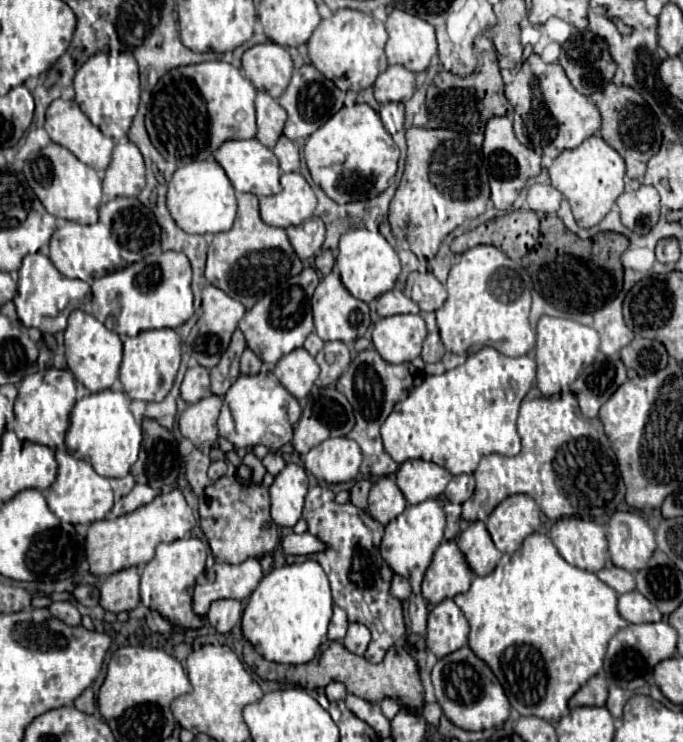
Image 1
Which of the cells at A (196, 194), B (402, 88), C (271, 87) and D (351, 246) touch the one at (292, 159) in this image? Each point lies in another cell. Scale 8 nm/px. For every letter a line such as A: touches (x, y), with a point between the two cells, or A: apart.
A: apart
B: apart
C: apart
D: apart

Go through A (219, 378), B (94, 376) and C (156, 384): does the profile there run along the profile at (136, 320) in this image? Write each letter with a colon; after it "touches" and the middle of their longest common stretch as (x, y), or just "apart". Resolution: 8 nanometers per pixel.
A: apart
B: touches (105, 325)
C: touches (154, 329)

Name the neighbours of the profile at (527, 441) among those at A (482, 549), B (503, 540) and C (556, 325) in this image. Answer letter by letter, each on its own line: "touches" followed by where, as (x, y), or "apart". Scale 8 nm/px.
A: touches (477, 520)
B: touches (511, 495)
C: touches (551, 395)

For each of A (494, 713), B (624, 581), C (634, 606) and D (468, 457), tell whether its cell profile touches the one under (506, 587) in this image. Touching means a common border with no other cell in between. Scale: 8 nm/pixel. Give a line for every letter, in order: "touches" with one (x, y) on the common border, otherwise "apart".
A: touches (492, 673)
B: touches (607, 583)
C: touches (618, 611)
D: apart

